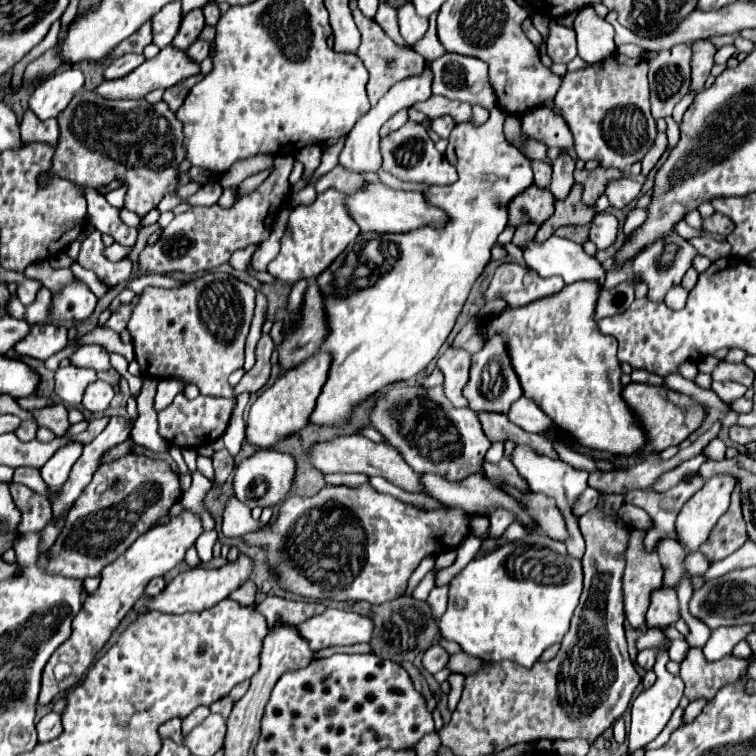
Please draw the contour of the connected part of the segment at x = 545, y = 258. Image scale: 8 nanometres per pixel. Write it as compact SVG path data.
M552 236L544 244L530 242L524 248L526 264L536 270L542 278L548 276L562 276L566 284L578 282L578 280L592 280L598 282L598 286L604 286L606 270L602 264L588 256L580 244Z

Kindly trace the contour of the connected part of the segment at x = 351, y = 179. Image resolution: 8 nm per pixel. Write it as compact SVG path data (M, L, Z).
M336 166L334 170L330 170L328 174L324 174L318 182L316 182L316 192L324 192L328 188L338 188L344 194L352 194L356 192L360 186L364 184L364 180L358 174L352 174L348 170L344 170L342 166Z

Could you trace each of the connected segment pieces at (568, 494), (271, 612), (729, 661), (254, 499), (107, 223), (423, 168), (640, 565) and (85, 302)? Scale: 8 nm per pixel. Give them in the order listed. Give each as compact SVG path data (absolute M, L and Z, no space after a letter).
M516 446L514 448L514 452L512 452L512 464L518 470L520 478L524 478L528 482L528 488L532 492L542 492L542 494L554 498L556 506L562 510L562 514L566 518L566 526L568 526L568 534L570 534L570 538L566 542L568 544L566 550L568 550L568 554L572 554L572 558L582 560L584 540L582 540L582 534L578 530L578 518L572 514L572 504L574 504L576 496L584 492L586 480L588 480L588 472L572 468L572 466L560 462L560 460L554 460L554 458L548 458L548 456L540 456L532 448L528 448L528 446Z
M268 596L256 604L256 612L264 614L268 620L268 630L274 630L278 622L284 626L296 626L324 610L326 608L320 602L294 602L276 596Z
M690 648L686 658L680 662L680 678L686 686L684 696L688 696L688 700L710 700L724 684L740 680L746 668L748 658L740 660L730 654L718 662L708 662L702 654L702 648Z
M258 450L254 452L250 458L242 460L236 466L234 472L234 496L246 504L248 508L254 506L276 506L280 500L284 500L290 492L292 486L292 478L296 472L296 462L290 454L282 454L282 452L270 452L270 450Z
M84 188L84 198L88 204L88 222L100 230L102 234L114 236L114 240L122 246L134 246L136 242L136 228L126 226L120 216L118 208L112 208L104 196L100 196L94 188Z
M406 122L400 130L388 134L388 138L384 138L380 146L382 146L384 170L404 182L420 182L432 186L432 184L452 184L458 178L454 166L448 164L446 158L434 148L434 142L426 134L426 128L418 122Z
M630 530L628 538L628 550L626 550L626 568L624 568L624 578L622 578L622 594L624 594L624 612L628 622L634 628L644 626L644 616L650 606L650 596L656 588L664 588L664 566L656 554L656 548L650 552L644 548L644 532L642 530Z
M70 282L58 292L52 292L50 318L54 322L84 322L92 316L98 298L84 282Z

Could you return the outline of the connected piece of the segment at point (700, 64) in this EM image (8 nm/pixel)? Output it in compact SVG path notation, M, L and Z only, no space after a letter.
M698 40L692 44L692 84L690 90L694 94L704 90L704 82L710 76L710 68L714 66L716 48L708 40Z

